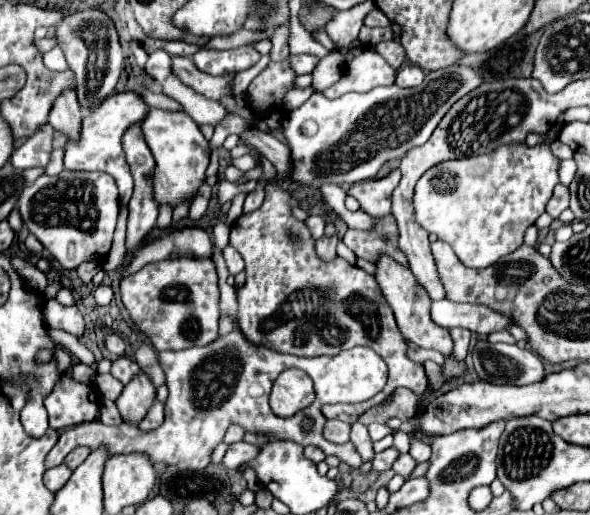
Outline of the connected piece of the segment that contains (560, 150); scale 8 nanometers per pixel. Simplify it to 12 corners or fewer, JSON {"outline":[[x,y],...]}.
{"outline":[[558,139],[550,144],[552,153],[561,160],[574,154],[569,146]]}

